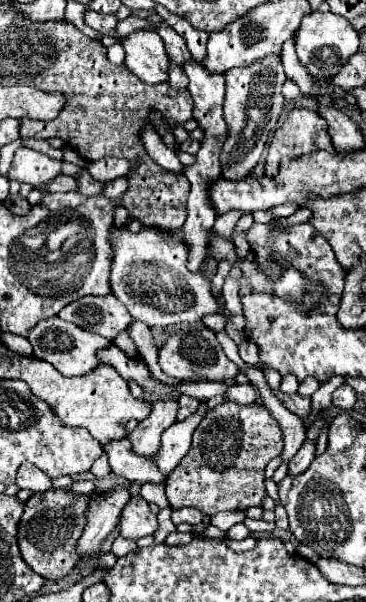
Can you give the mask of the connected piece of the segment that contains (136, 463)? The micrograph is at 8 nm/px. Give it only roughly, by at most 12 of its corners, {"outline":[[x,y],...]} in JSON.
{"outline":[[128,438],[104,444],[110,468],[128,482],[162,482],[150,458],[136,458]]}

